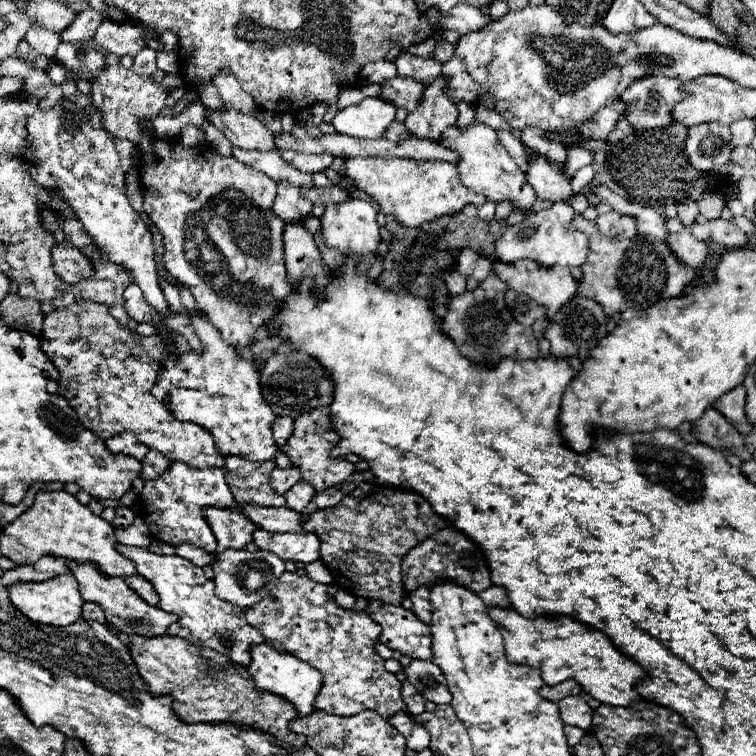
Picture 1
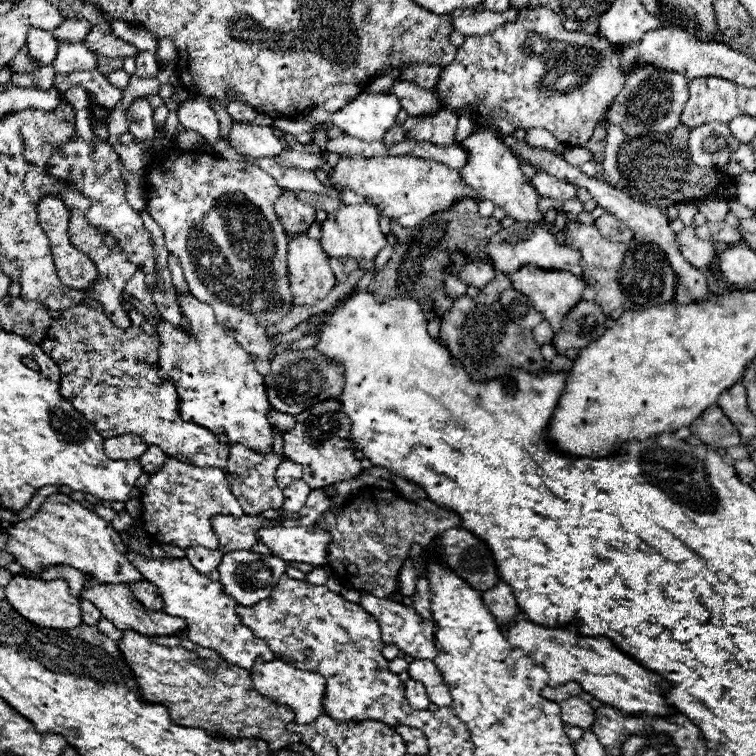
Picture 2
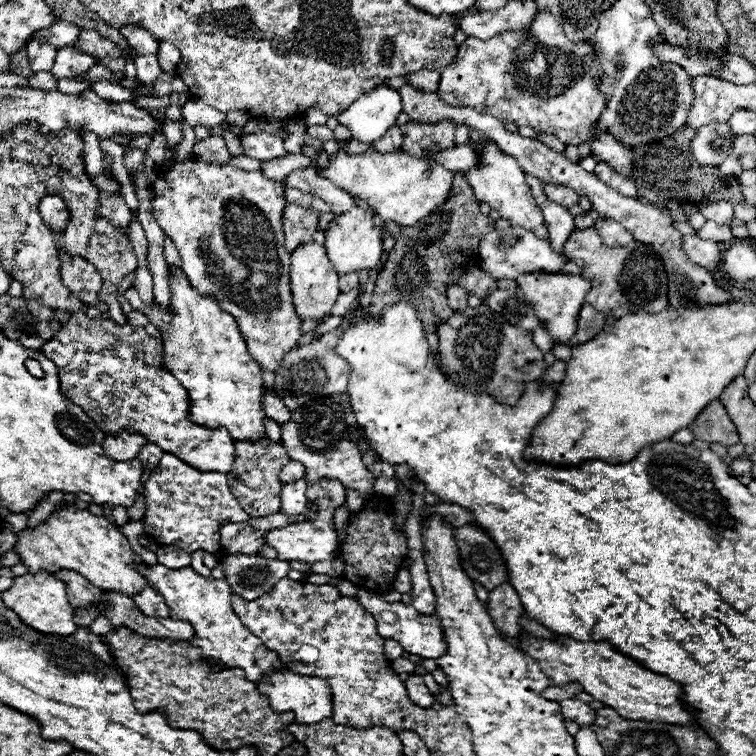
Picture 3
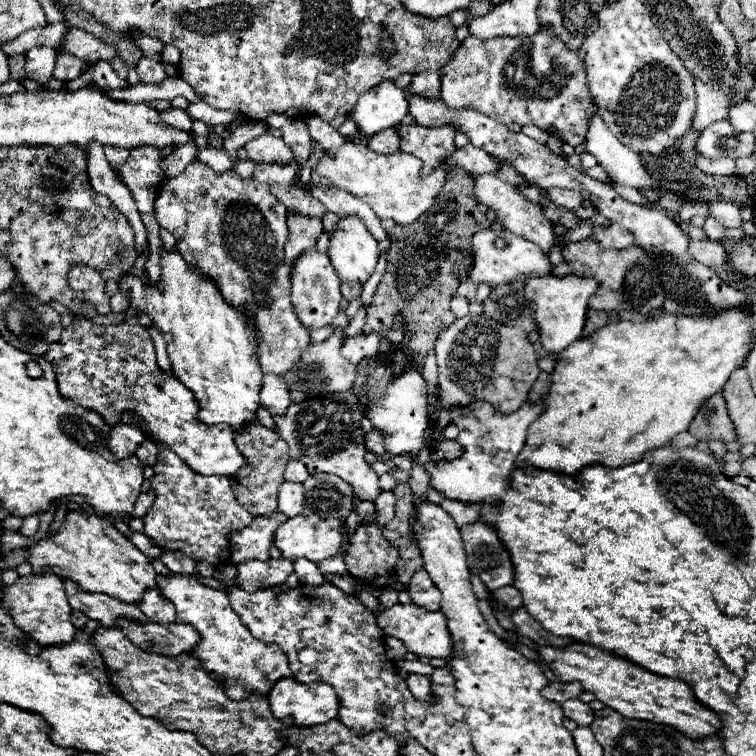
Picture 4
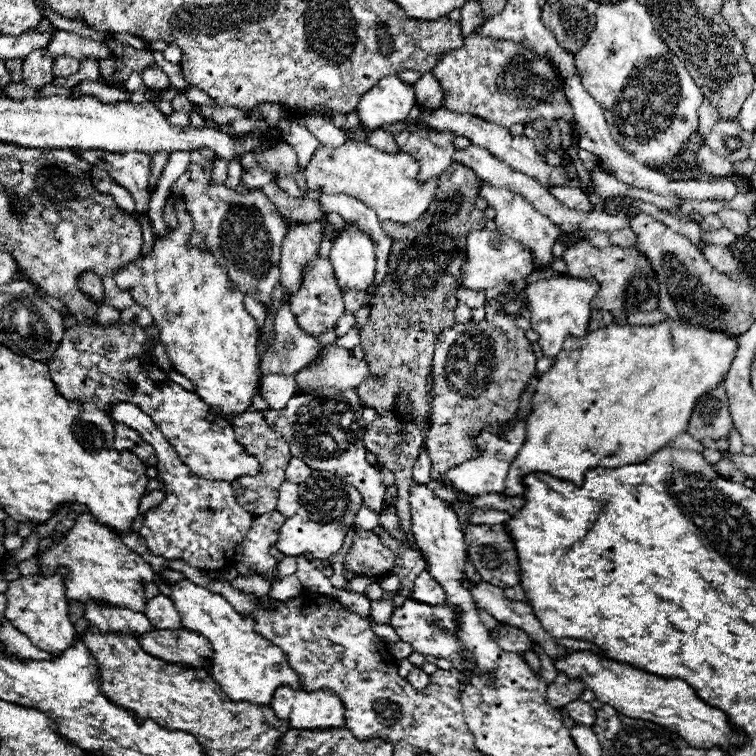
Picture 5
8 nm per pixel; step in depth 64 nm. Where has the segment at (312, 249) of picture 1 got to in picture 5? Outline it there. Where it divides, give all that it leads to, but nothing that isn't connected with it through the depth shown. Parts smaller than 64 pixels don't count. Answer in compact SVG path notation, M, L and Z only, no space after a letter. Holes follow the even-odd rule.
M316 256L304 266L304 280L300 290L296 290L290 298L290 308L292 314L296 316L296 322L300 324L302 330L306 330L310 336L322 334L324 330L330 330L336 326L338 318L344 312L344 300L342 300L342 290L336 284L336 276L332 270L332 264L328 258Z

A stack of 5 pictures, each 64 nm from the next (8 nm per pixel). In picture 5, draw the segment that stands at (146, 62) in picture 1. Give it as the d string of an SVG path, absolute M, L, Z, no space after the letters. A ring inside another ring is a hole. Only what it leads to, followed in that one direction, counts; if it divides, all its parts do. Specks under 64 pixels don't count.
M152 66L152 68L144 68L142 74L142 80L148 88L154 88L154 90L164 90L170 82L168 82L168 76L162 72L160 66Z

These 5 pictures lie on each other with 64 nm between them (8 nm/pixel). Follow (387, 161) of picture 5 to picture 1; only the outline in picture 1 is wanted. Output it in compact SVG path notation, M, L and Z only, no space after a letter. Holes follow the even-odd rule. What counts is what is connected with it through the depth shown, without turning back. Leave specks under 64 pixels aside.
M348 158L344 162L346 178L354 180L382 208L384 214L394 214L402 226L420 226L440 216L460 214L468 204L480 208L486 196L474 194L460 184L458 168L450 162L410 160L410 158Z

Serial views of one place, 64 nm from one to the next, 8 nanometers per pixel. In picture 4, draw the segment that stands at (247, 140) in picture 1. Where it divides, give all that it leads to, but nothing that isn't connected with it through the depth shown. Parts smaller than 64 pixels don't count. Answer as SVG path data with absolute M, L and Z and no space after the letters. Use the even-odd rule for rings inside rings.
M262 134L254 140L250 140L244 148L248 150L248 156L252 160L264 162L264 164L270 164L270 162L282 162L284 164L294 156L282 138L276 138L272 134Z

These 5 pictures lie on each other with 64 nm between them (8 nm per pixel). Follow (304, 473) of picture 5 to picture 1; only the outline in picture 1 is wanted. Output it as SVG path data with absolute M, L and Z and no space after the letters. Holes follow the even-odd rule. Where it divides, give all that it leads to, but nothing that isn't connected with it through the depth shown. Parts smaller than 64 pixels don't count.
M296 466L290 468L290 470L274 468L274 470L270 472L270 480L268 480L268 482L272 484L272 490L284 494L284 492L288 492L288 488L292 488L292 484L296 484L300 478L302 478L302 476L300 476L300 470L298 470Z

